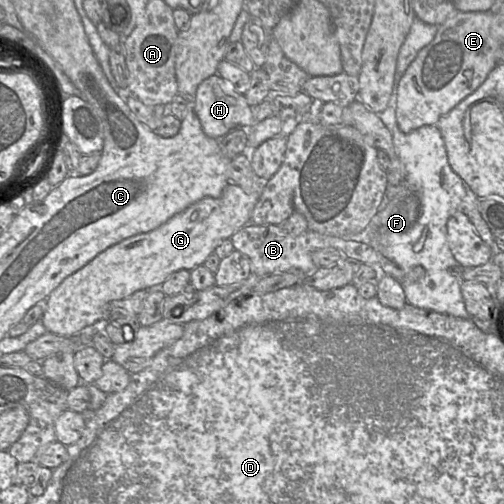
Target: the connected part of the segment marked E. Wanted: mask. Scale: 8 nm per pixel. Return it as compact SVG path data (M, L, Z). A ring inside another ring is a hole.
M455 11L444 23L438 26L437 33L434 39L422 48L415 59L406 69L405 73L401 77L395 93L397 96L397 106L396 106L396 120L399 129L404 133L409 133L415 129L418 129L425 125L437 125L439 119L446 115L452 108L454 108L458 103L460 103L464 98L473 93L487 78L488 74L496 67L496 52L501 45L498 39L494 37L493 31L493 17L494 11L486 12L461 12Z

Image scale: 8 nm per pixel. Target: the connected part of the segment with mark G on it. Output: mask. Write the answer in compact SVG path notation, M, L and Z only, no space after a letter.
M257 176L255 190L246 193L229 183L221 197L206 197L172 217L158 228L137 234L107 248L83 268L65 278L46 299L41 321L47 332L71 337L104 324L109 305L134 292L160 287L174 272L203 265L223 240L230 239L250 223L253 209L268 180Z

